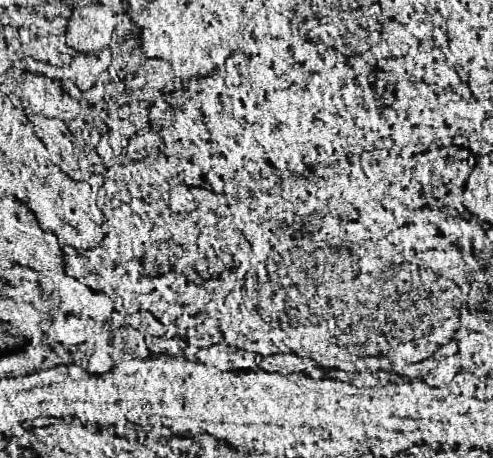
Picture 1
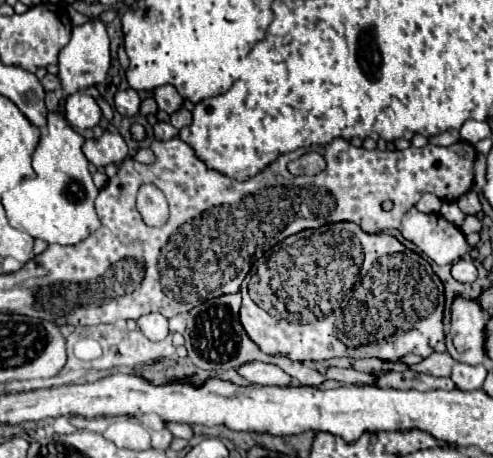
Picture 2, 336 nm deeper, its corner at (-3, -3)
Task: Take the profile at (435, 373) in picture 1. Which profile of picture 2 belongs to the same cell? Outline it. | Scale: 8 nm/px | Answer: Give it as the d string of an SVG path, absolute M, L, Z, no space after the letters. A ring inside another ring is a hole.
M432 352L428 358L424 358L420 364L412 364L410 368L422 374L432 374L432 376L450 376L450 370L454 366L452 356L448 356L448 352Z

